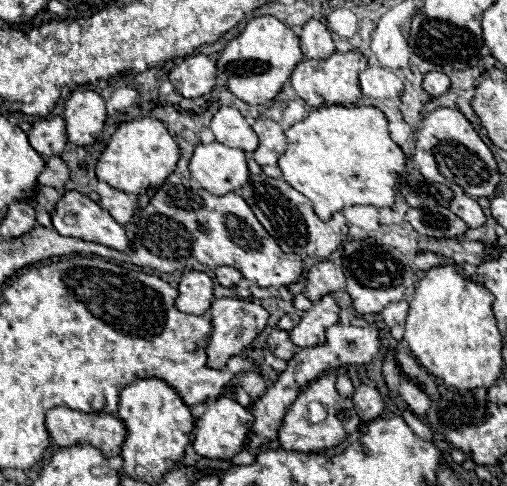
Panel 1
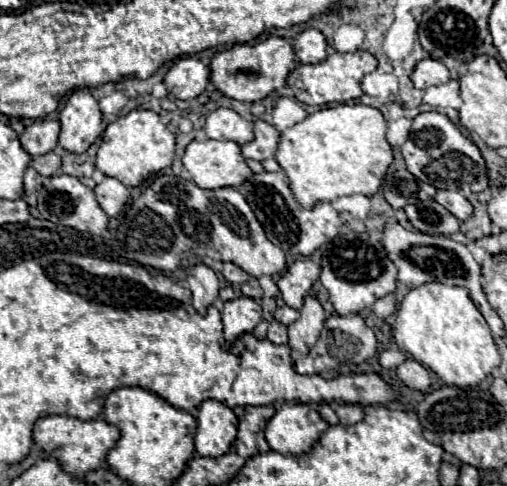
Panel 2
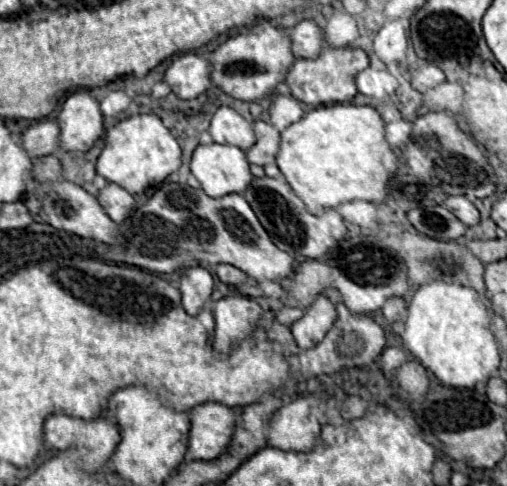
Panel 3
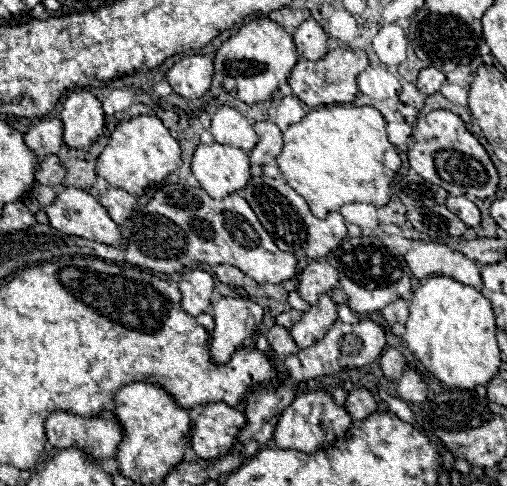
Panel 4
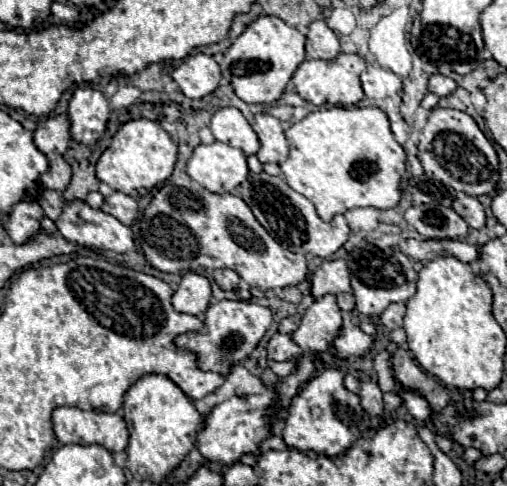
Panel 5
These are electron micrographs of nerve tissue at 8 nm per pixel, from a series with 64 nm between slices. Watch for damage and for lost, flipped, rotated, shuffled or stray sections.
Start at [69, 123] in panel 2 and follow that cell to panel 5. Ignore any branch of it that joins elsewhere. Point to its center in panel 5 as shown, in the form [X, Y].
[89, 110]

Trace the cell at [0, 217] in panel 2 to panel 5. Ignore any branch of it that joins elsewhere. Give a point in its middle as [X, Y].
[25, 219]

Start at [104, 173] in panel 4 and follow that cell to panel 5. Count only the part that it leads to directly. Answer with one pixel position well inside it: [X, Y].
[142, 155]

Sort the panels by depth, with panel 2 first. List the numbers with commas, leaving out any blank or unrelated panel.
2, 3, 4, 1, 5

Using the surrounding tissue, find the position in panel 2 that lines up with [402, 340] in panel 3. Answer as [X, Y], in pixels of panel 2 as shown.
[398, 342]

